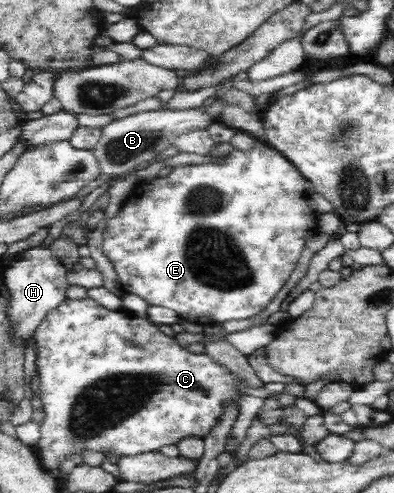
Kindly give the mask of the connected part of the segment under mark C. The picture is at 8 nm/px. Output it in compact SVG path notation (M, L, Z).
M82 298L82 300L64 300L56 309L52 310L44 323L39 327L36 334L36 372L38 372L38 382L40 387L40 400L44 405L44 420L41 422L42 438L38 445L38 454L42 458L44 467L55 473L59 473L62 466L67 465L66 456L84 450L101 451L104 454L114 453L120 455L133 455L146 451L156 451L163 445L176 444L185 434L196 434L203 438L212 426L215 416L222 410L222 404L228 396L234 396L234 390L239 394L238 386L241 380L231 374L224 366L214 362L206 352L204 354L194 354L186 348L180 348L174 340L162 332L158 332L154 326L140 322L138 318L125 311L111 311L97 304L92 298Z

